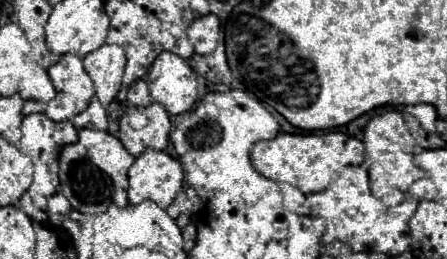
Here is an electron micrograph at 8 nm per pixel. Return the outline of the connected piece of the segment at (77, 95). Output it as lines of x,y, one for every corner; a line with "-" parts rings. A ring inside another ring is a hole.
75,52
63,54
53,66
47,68
47,74
57,88
57,96
45,110
51,120
71,120
75,114
85,110
95,96
93,80
81,62
81,56

